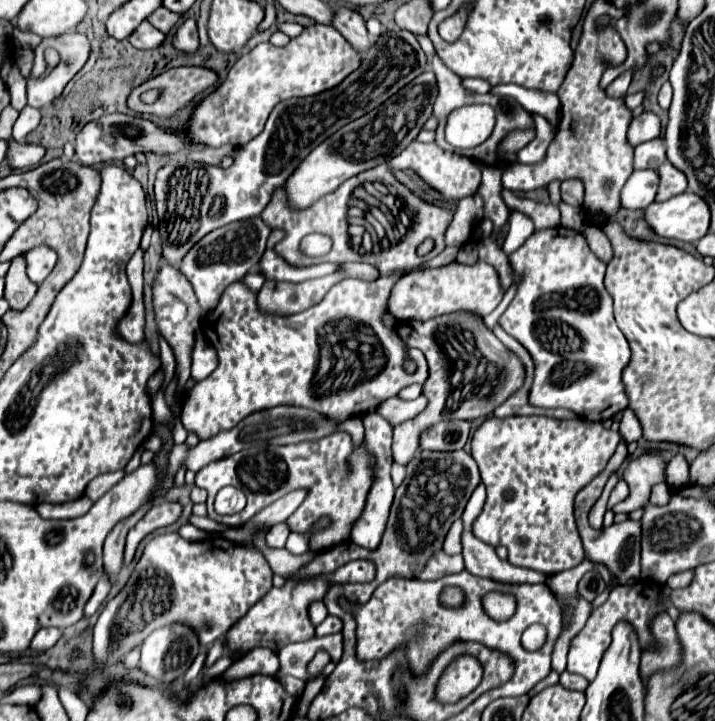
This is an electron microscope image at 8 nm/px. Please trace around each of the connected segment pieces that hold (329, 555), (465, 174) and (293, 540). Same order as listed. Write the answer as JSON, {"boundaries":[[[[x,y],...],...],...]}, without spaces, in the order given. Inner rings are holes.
{"boundaries":[[[[422,450],[418,452],[412,462],[406,466],[408,474],[402,486],[396,490],[396,498],[390,510],[388,528],[384,532],[384,538],[376,550],[364,550],[352,542],[342,542],[330,550],[320,552],[306,568],[296,572],[292,578],[306,578],[306,576],[318,576],[334,572],[336,568],[352,562],[352,560],[372,560],[376,566],[376,578],[368,584],[336,584],[328,590],[324,604],[330,614],[338,616],[338,598],[344,596],[346,600],[354,604],[364,604],[370,600],[372,592],[378,584],[392,576],[412,578],[416,572],[424,568],[428,558],[442,548],[444,536],[450,530],[450,524],[458,520],[464,512],[464,506],[468,498],[472,496],[474,488],[480,484],[480,472],[472,456],[464,450],[458,452],[430,452]]],[[[412,142],[400,156],[396,156],[392,160],[394,168],[398,170],[414,170],[416,174],[420,174],[420,178],[434,186],[448,202],[456,202],[464,196],[470,196],[478,190],[480,184],[480,166],[476,162],[472,162],[466,156],[460,156],[456,152],[446,152],[442,148],[438,148],[436,144],[422,144],[422,142]]],[[[290,534],[284,548],[288,548],[290,554],[304,554],[304,552],[308,552],[308,540],[306,540],[306,536]]]]}

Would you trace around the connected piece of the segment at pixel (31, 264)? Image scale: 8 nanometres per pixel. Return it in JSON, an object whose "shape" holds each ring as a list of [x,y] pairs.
{"shape":[[[36,246],[24,254],[26,272],[34,284],[42,284],[56,264],[56,252],[50,246]]]}

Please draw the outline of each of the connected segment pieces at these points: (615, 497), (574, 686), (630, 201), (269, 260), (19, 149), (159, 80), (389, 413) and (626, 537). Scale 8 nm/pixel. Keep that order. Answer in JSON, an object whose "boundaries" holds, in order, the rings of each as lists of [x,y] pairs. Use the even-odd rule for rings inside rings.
{"boundaries":[[[[620,480],[620,482],[618,482],[618,484],[612,488],[612,492],[610,492],[607,508],[612,510],[612,508],[624,500],[628,494],[630,494],[630,488],[628,488],[628,484],[626,484],[624,480]]],[[[562,672],[560,674],[560,684],[564,688],[570,688],[570,690],[586,690],[590,682],[584,676],[578,676],[578,674],[572,674],[572,672]]],[[[636,170],[622,188],[620,204],[622,208],[628,210],[642,210],[654,202],[656,190],[658,190],[658,174],[654,170]]],[[[268,249],[260,260],[260,270],[264,272],[266,278],[276,278],[276,280],[290,280],[290,282],[302,282],[306,278],[314,276],[324,276],[338,272],[338,264],[316,264],[316,266],[292,266],[282,256],[278,256],[273,249]]],[[[10,140],[10,150],[8,150],[8,162],[12,168],[32,168],[36,164],[40,164],[40,160],[44,158],[46,148],[38,146],[38,144],[18,144],[14,140]]],[[[196,66],[172,68],[144,82],[142,86],[134,88],[128,98],[128,106],[140,114],[152,114],[152,116],[166,118],[170,114],[176,114],[182,106],[192,102],[198,92],[202,92],[208,86],[214,86],[216,82],[218,82],[218,76],[208,68],[196,68]],[[148,90],[158,90],[162,94],[158,96],[156,102],[144,104],[140,96],[142,92],[148,92]]],[[[420,394],[416,400],[400,400],[398,396],[394,396],[394,398],[388,398],[386,402],[382,402],[376,408],[376,412],[380,412],[392,426],[396,426],[396,424],[402,424],[406,420],[412,420],[424,408],[426,408],[426,396],[424,394]]],[[[621,440],[618,444],[615,453],[610,458],[606,465],[606,470],[596,476],[586,488],[582,488],[582,492],[578,492],[576,496],[576,524],[578,524],[578,534],[582,538],[582,546],[584,546],[584,552],[586,552],[586,558],[590,558],[592,564],[604,564],[610,574],[616,578],[616,582],[620,586],[632,586],[640,580],[640,522],[634,522],[634,520],[626,520],[626,522],[620,522],[620,524],[612,524],[608,528],[602,528],[602,530],[594,530],[590,524],[588,524],[588,510],[594,506],[594,502],[598,500],[600,496],[600,488],[606,486],[608,478],[612,476],[612,472],[616,468],[620,468],[621,464],[628,458],[628,452],[626,452],[626,444]]]]}

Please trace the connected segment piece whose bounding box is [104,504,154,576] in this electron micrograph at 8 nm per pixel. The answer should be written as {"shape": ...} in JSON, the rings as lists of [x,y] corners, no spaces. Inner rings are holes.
{"shape":[[[146,504],[142,512],[134,512],[134,516],[122,518],[114,530],[110,530],[106,542],[104,542],[104,568],[106,574],[116,576],[118,570],[122,568],[122,558],[124,558],[124,544],[126,544],[126,534],[130,528],[134,528],[134,522],[138,522],[154,504]]]}

